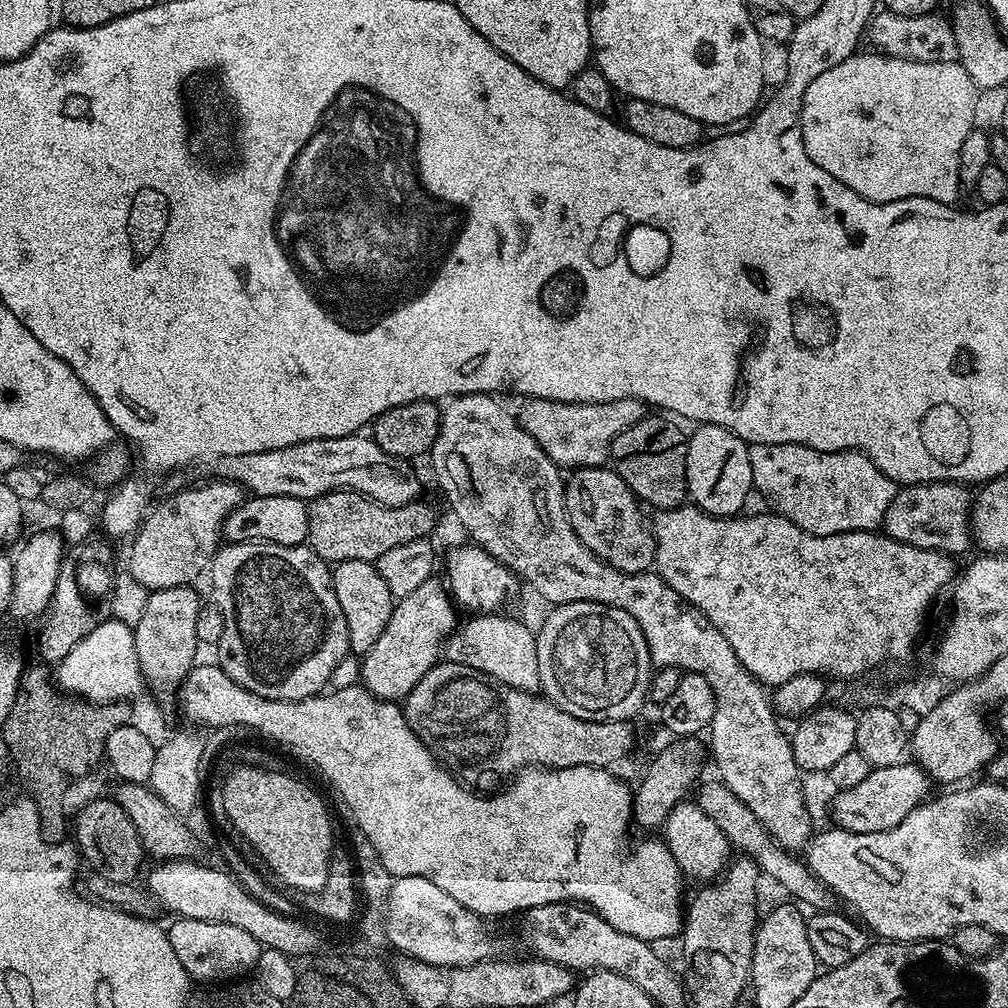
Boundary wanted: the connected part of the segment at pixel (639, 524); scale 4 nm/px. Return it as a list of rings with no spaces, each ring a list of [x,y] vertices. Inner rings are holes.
[[[608,466],[577,468],[569,476],[572,477],[567,477],[564,501],[574,534],[590,546],[595,556],[626,574],[649,571],[656,563],[656,539],[646,520],[640,517],[641,505],[626,482]]]

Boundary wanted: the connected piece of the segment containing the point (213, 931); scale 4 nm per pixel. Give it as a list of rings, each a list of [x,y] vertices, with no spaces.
[[[173,919],[166,931],[170,946],[174,946],[174,954],[178,962],[188,971],[193,981],[228,982],[240,978],[243,972],[251,973],[255,969],[262,951],[260,944],[246,930],[238,930],[238,926],[226,926],[218,922],[202,922],[201,920]]]

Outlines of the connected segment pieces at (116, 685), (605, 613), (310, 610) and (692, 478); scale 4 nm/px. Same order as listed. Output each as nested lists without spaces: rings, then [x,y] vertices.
[[[109,618],[105,624],[100,624],[93,632],[86,634],[86,638],[82,638],[82,642],[78,642],[78,646],[74,646],[74,650],[70,650],[70,654],[59,661],[57,668],[60,669],[54,675],[54,680],[65,693],[97,706],[107,706],[131,701],[131,696],[145,691],[144,675],[140,672],[134,646],[134,631],[116,619]]]
[[[594,602],[558,604],[551,611],[536,632],[538,678],[543,695],[566,710],[566,714],[574,714],[574,718],[631,721],[632,715],[643,706],[644,700],[646,704],[649,699],[654,675],[654,661],[648,653],[646,638],[638,622],[634,622],[626,610]]]
[[[229,544],[217,547],[215,556],[212,557],[210,565],[210,577],[212,576],[212,596],[211,599],[218,606],[218,610],[222,610],[222,618],[226,622],[226,630],[222,630],[222,638],[218,645],[220,651],[220,660],[218,659],[218,667],[229,676],[238,686],[253,692],[256,696],[261,696],[267,700],[309,700],[311,696],[319,696],[329,687],[328,679],[336,672],[336,667],[344,660],[344,655],[349,655],[348,631],[346,630],[346,614],[342,614],[342,606],[338,606],[338,594],[334,594],[334,586],[332,585],[332,568],[327,560],[323,560],[313,548],[304,544],[298,546],[278,546],[277,544]]]
[[[701,424],[693,429],[686,440],[686,482],[691,503],[710,516],[743,513],[748,495],[754,492],[749,445],[738,434],[717,424]]]

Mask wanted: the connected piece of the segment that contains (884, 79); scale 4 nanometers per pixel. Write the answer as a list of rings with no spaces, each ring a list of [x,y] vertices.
[[[877,50],[864,51],[857,51],[850,58],[846,58],[846,62],[838,62],[838,66],[830,66],[830,70],[826,70],[826,74],[818,74],[818,78],[814,78],[814,82],[810,82],[810,86],[806,86],[802,102],[802,122],[800,123],[800,140],[804,143],[806,154],[815,164],[822,166],[822,170],[826,170],[826,174],[834,174],[834,178],[838,178],[838,182],[850,186],[850,190],[854,190],[854,194],[875,204],[898,202],[902,198],[917,196],[937,200],[943,204],[955,205],[957,203],[956,195],[962,191],[960,151],[962,142],[966,142],[966,134],[974,131],[972,119],[976,116],[978,87],[959,62],[912,61],[906,58],[885,56]]]

